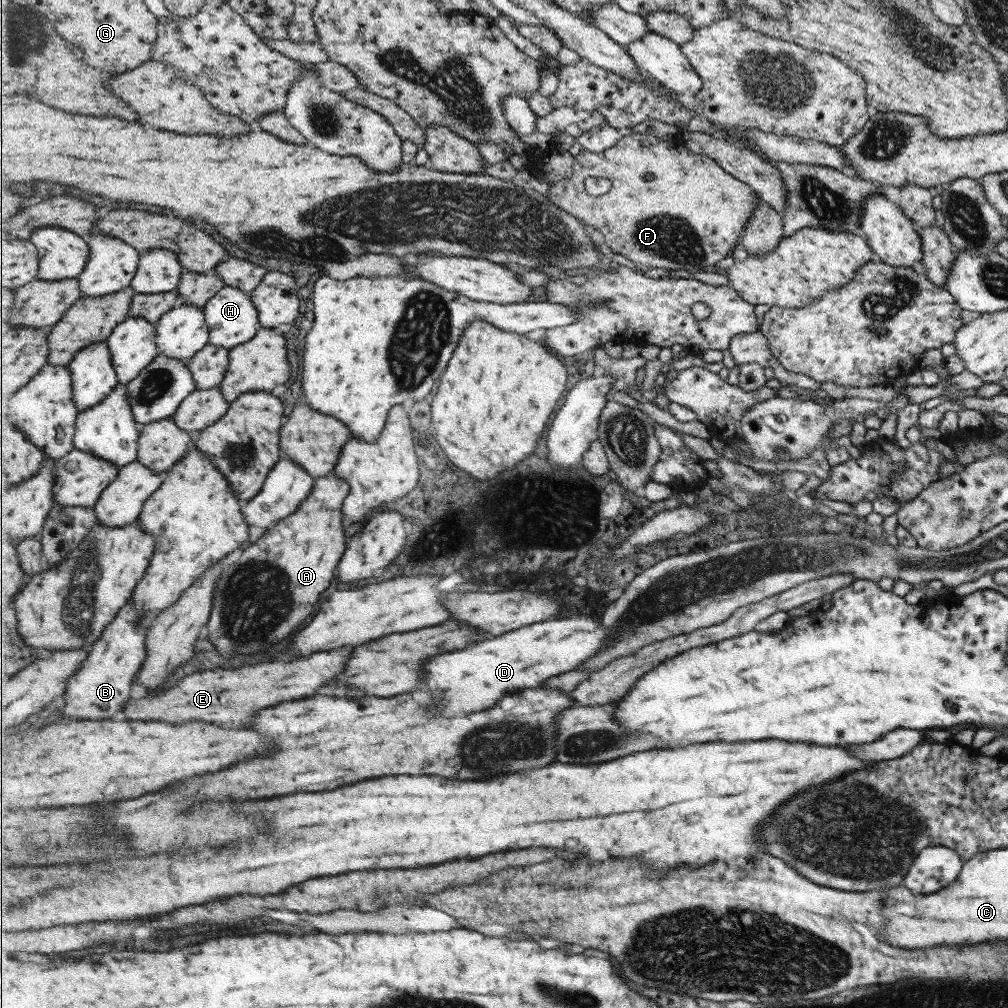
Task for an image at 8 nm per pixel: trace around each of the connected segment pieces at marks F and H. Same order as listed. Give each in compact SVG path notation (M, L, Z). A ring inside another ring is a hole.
M630 133L624 137L613 148L605 152L589 152L582 149L580 153L574 156L574 165L572 166L571 178L559 180L559 182L549 183L549 197L559 208L566 210L569 214L573 214L579 220L584 221L588 226L593 226L596 232L600 233L613 253L621 254L625 259L629 259L634 264L642 268L667 268L669 270L687 270L694 272L698 270L718 270L717 265L723 258L731 256L731 252L737 246L737 240L742 240L743 233L745 233L746 226L749 225L750 220L754 216L754 210L758 205L758 194L753 191L751 186L747 185L742 180L735 178L735 175L729 174L719 163L707 154L695 154L689 146L686 146L684 139L676 137L672 140L663 140L651 133ZM587 178L605 178L611 182L610 190L598 197L593 197L587 194L585 188L585 180Z
M225 285L225 288L222 288L211 298L203 309L207 324L210 326L210 342L215 346L222 346L231 350L255 338L258 330L263 327L260 322L258 306L255 306L251 293L246 293L234 286Z

